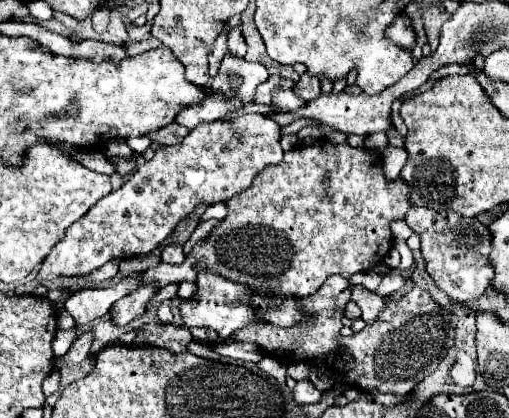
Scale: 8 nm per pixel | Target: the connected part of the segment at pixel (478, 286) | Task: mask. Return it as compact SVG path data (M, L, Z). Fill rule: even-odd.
M412 207L406 217L404 217L406 225L420 235L420 251L422 257L426 261L426 271L428 275L434 279L434 283L454 301L470 301L480 297L488 287L490 287L490 277L492 277L492 269L490 265L486 265L486 253L490 251L490 233L486 233L486 225L482 225L476 219L466 221L466 217L458 217L458 213L450 213L450 211L430 211L426 207Z

